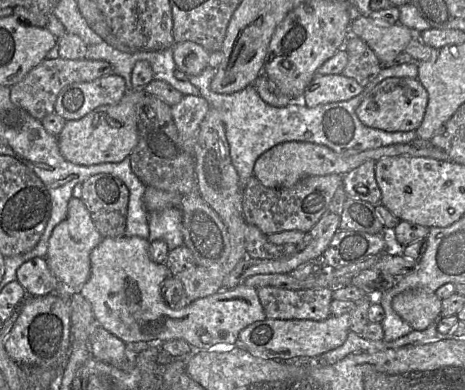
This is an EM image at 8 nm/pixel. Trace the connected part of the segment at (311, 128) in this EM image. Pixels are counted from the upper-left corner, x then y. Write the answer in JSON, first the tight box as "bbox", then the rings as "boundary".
{"bbox":[188,63,418,189],"boundary":[[[404,63],[395,66],[383,66],[378,76],[364,91],[348,101],[332,102],[313,108],[307,107],[301,100],[285,107],[275,107],[265,102],[253,85],[241,91],[221,94],[211,90],[216,68],[207,66],[201,74],[188,76],[189,82],[200,91],[210,107],[215,108],[225,126],[226,138],[230,148],[232,164],[238,172],[240,185],[244,189],[251,176],[257,158],[270,148],[287,141],[304,141],[325,145],[339,154],[355,154],[369,149],[393,144],[407,144],[417,138],[413,131],[387,132],[364,125],[356,115],[356,109],[362,100],[380,82],[390,77],[417,78],[418,63]]]}

